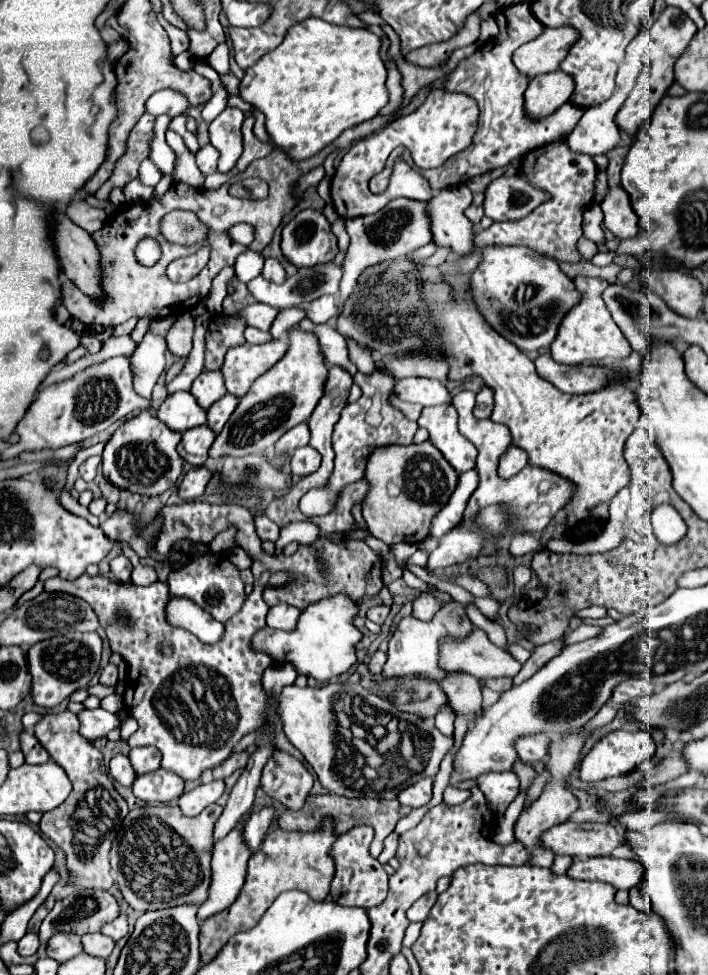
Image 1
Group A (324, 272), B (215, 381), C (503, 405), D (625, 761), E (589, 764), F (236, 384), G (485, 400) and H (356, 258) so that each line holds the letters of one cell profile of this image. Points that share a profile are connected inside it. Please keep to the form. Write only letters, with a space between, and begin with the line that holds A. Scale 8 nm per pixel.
A
B
C
D E
F
G
H

